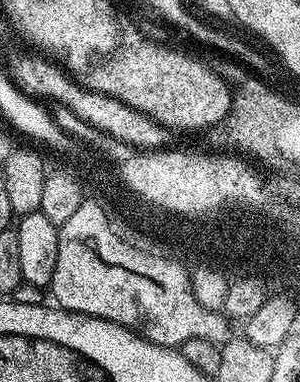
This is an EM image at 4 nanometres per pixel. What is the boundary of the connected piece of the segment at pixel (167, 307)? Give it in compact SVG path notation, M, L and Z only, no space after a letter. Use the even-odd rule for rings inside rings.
M82 206L82 210L78 210L78 214L74 214L74 218L70 218L70 221L67 223L65 222L58 232L60 252L56 256L56 272L52 272L52 280L48 287L49 293L54 293L55 300L53 299L53 301L63 310L71 310L77 314L91 314L94 318L103 318L109 322L115 322L121 326L126 326L136 334L141 334L143 338L147 338L150 342L171 348L180 348L184 344L184 340L189 338L207 338L213 342L221 343L231 333L231 331L229 332L229 324L231 325L231 323L228 321L225 313L209 310L204 304L200 304L200 300L194 295L194 289L190 283L191 271L189 269L185 270L187 267L181 261L166 259L154 252L151 252L152 254L145 254L142 250L133 250L126 242L129 241L123 235L106 230L106 222L102 222L102 214L98 214L95 206Z

